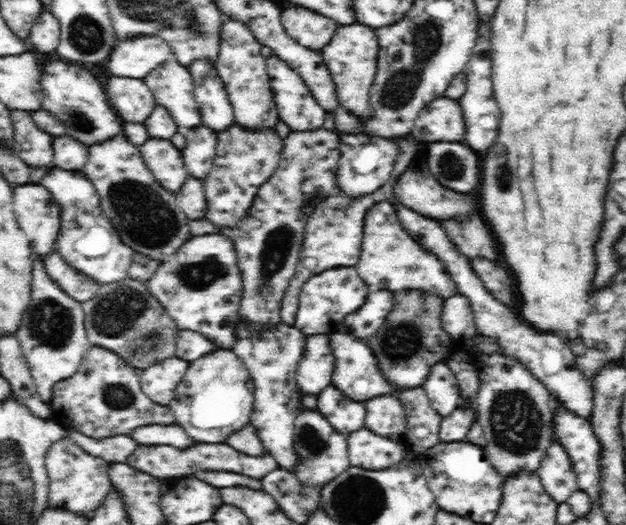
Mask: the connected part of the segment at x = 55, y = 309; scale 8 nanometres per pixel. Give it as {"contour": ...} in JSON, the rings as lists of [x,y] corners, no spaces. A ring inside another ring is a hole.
{"contour":[[[36,256],[32,271],[32,299],[21,317],[16,336],[25,355],[37,394],[50,403],[54,385],[71,377],[81,365],[84,353],[92,346],[84,326],[81,303],[69,297],[45,271],[43,257]]]}

